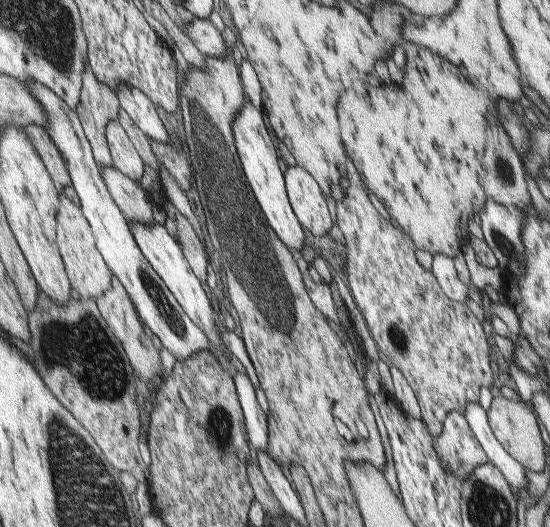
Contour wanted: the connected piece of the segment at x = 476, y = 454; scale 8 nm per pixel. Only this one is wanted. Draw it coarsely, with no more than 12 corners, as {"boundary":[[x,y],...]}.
{"boundary":[[450,412],[433,446],[458,481],[487,462],[463,414]]}

